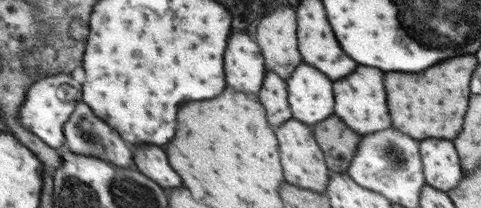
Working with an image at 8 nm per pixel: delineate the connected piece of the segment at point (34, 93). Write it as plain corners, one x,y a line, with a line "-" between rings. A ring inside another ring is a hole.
58,74
55,76
46,76
40,78
30,86
25,105
21,107
20,123
24,124
30,131
33,131
38,137
41,137
50,147
57,150
63,150
67,139
65,134
65,125
77,110
79,102
83,101
83,83
78,83
76,79
68,74

